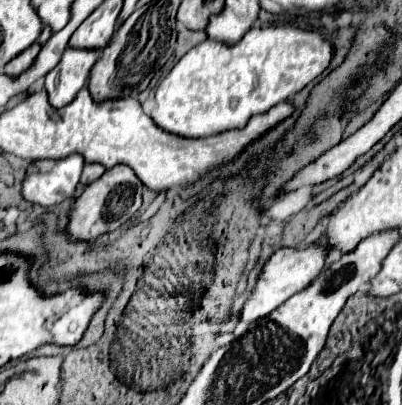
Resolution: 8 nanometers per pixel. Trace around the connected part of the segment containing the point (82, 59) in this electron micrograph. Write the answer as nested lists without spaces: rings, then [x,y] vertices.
[[[66,49],[60,63],[46,75],[46,93],[52,107],[66,107],[86,85],[90,69],[98,59],[98,51]]]

